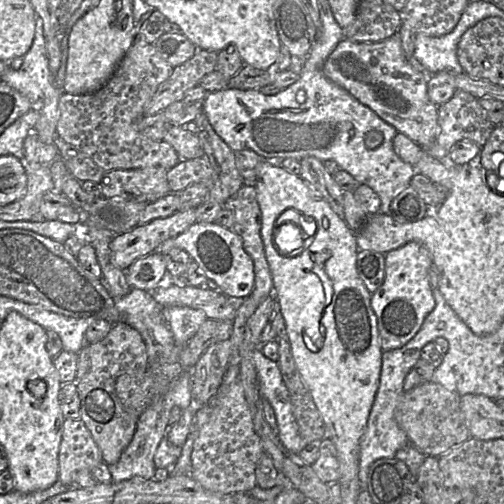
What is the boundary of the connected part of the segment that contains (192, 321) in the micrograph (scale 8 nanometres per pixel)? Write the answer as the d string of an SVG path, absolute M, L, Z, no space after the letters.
M186 306L164 307L163 316L179 347L185 345L208 320L203 311Z

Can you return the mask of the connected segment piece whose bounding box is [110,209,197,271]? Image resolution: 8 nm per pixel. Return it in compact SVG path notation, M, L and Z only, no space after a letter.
M195 209L177 211L167 218L115 235L110 242L112 259L118 268L126 271L135 261L153 253L164 241L177 237L196 221Z

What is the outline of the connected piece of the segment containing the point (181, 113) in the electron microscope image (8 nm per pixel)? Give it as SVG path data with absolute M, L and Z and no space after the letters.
M201 86L188 91L184 97L167 107L163 114L171 125L183 126L195 120L197 115L203 111L204 102L209 92Z

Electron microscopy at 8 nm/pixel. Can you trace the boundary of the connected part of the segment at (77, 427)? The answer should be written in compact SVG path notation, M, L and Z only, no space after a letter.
M65 419L59 449L59 481L66 487L75 487L78 471L91 471L102 463L102 454L90 431L79 419Z

